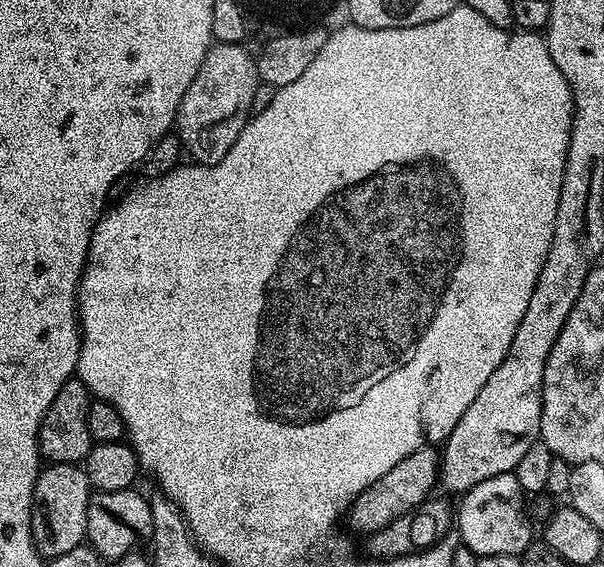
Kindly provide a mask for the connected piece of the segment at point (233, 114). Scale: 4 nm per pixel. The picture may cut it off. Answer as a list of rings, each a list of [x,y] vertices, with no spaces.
[[[240,43],[212,45],[189,89],[182,95],[175,130],[180,147],[194,163],[215,165],[225,158],[249,119],[259,79],[258,65],[244,48]]]

